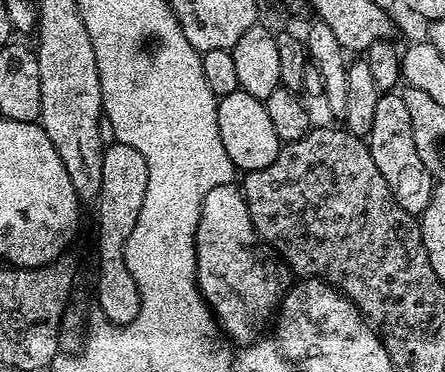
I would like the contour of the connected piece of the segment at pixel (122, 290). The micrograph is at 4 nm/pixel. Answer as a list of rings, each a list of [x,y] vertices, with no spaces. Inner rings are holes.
[[[111,143],[104,148],[103,162],[101,163],[101,189],[97,198],[97,206],[99,205],[99,309],[98,312],[107,320],[115,322],[116,325],[126,325],[128,321],[133,320],[137,311],[139,310],[139,292],[133,283],[133,277],[129,275],[129,271],[125,267],[123,259],[123,247],[129,237],[129,231],[133,229],[133,223],[137,223],[137,215],[141,211],[141,203],[145,199],[145,187],[149,179],[149,171],[145,167],[145,158],[141,156],[141,151],[131,149],[128,145],[120,145],[118,143]]]

